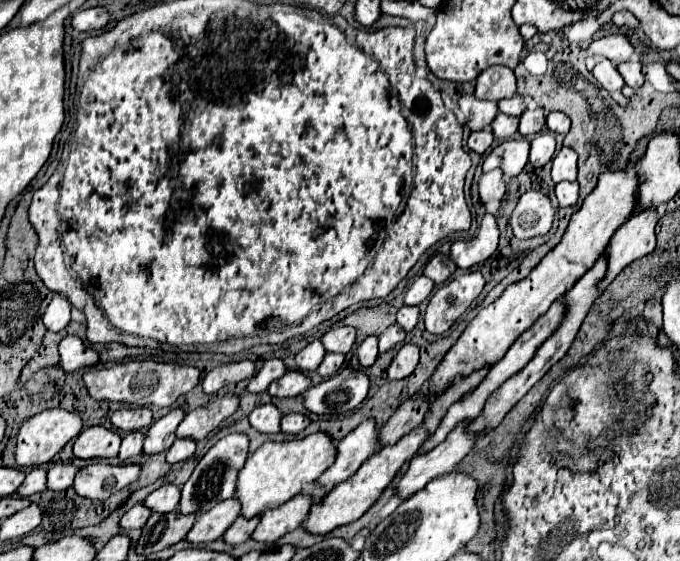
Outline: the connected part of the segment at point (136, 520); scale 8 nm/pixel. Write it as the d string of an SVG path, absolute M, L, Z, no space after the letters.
M143 503L133 505L133 507L131 507L123 517L121 517L121 527L125 527L125 529L143 527L143 525L147 523L149 515L151 515L151 509L149 509L149 507L145 507Z

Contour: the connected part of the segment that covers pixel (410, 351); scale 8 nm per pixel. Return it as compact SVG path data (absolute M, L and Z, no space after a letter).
M407 343L397 351L395 359L391 361L391 365L387 369L387 375L389 375L389 379L405 379L407 375L411 375L415 371L417 363L419 363L419 347Z

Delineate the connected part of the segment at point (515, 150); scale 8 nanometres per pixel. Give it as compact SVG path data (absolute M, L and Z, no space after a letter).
M509 139L499 143L483 161L483 171L501 167L507 177L515 177L523 171L529 161L529 141L527 139Z

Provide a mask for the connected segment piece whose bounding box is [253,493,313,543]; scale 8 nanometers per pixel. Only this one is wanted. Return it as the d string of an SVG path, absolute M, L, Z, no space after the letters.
M299 493L281 507L265 511L253 533L253 539L263 543L275 543L279 537L283 537L287 531L297 529L307 519L311 505L313 497Z

